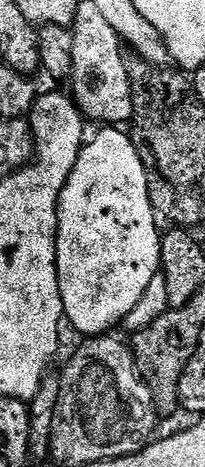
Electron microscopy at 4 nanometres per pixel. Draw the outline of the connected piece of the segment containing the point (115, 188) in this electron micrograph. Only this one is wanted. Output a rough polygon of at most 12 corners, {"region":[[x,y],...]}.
{"region":[[123,128],[59,197],[66,321],[103,336],[161,273],[145,158]]}

